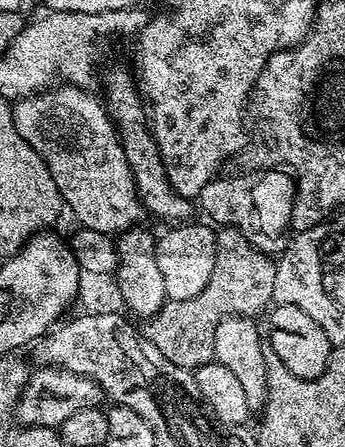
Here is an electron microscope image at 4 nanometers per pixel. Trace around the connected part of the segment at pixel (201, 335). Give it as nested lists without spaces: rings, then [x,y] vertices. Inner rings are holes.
[[[220,226],[215,233],[213,277],[209,277],[209,285],[205,285],[197,297],[189,297],[189,301],[168,299],[146,324],[146,339],[157,345],[157,349],[161,349],[161,353],[165,353],[165,357],[178,367],[194,369],[212,362],[215,358],[213,337],[217,334],[217,325],[221,325],[225,317],[259,317],[272,306],[276,266],[272,256],[257,250],[236,227]]]

